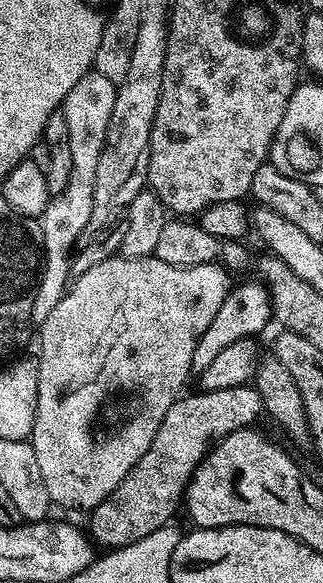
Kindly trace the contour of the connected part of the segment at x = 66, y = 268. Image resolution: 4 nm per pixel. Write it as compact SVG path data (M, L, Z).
M91 71L83 75L83 79L79 79L79 83L75 83L75 87L71 87L65 96L63 112L71 138L71 179L67 179L67 187L63 187L61 193L50 196L47 211L43 211L39 219L43 268L41 281L35 291L34 322L45 321L47 315L51 315L55 303L63 299L71 284L73 255L79 242L86 236L85 228L91 219L91 209L95 203L95 175L99 172L99 155L103 155L107 123L111 123L116 94L117 85L111 79Z

